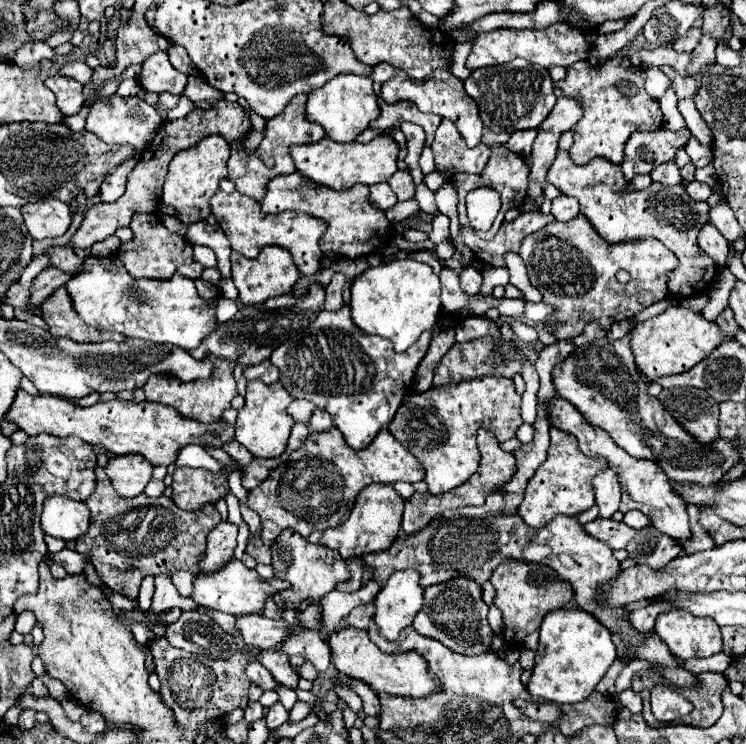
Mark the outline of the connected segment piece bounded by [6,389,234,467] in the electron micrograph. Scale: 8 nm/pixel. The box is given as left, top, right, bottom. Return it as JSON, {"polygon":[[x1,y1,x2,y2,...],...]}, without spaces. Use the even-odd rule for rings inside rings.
{"polygon":[[18,389,16,399,6,413,6,419,16,423,22,431,28,435,40,435,48,433,54,437,80,437,90,445,104,447,110,453,116,455,128,455,128,453,140,453,144,455,154,467,158,465,172,465,176,461,178,451,184,445,196,443,204,449,222,447,222,437,226,443,234,441,234,427,228,425,224,419,204,425,196,423,194,419,184,419,180,413,176,413,172,407,160,405,160,403,132,403,132,401,98,401,92,407,76,407,70,401,64,401,60,397,52,395,28,395,26,391],[108,427,110,433,104,433,102,429]]}

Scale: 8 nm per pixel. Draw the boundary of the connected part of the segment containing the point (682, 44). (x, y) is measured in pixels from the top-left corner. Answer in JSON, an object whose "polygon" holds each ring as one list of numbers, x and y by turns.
{"polygon":[[692,27,686,35,682,35,680,39,676,39,676,41,674,41,674,49,676,49,678,53,692,53,692,51,694,51,694,47,698,45,700,37,702,37,700,29]]}

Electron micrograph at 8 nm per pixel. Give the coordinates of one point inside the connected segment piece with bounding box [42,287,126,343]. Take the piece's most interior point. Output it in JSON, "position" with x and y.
{"position":[61,317]}

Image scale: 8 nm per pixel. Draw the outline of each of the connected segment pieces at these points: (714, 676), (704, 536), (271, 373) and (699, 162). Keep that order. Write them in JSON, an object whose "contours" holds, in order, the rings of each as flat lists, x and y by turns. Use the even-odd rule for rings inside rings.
{"contours":[[[700,673,698,681,698,689,678,689,678,693,682,693,694,705,692,713,684,717,684,723,692,727,712,727,722,715,720,693,728,685,728,681,718,673]],[[692,521,692,537,686,539,682,545,684,553,696,553,696,551,704,551,704,549,712,549,714,547,714,541,712,537,704,531,704,527,700,527,696,521]],[[264,361,264,363,258,363,258,365,246,367,246,369,244,369,244,377,246,377,248,381,260,379,260,381,264,381,266,385,270,385,270,383,276,383,276,381,278,381,278,369,276,369,270,361]],[[690,137,690,141,686,143,686,151,688,151,688,155,696,167,706,167,712,163,712,149,702,147,696,137]]]}

